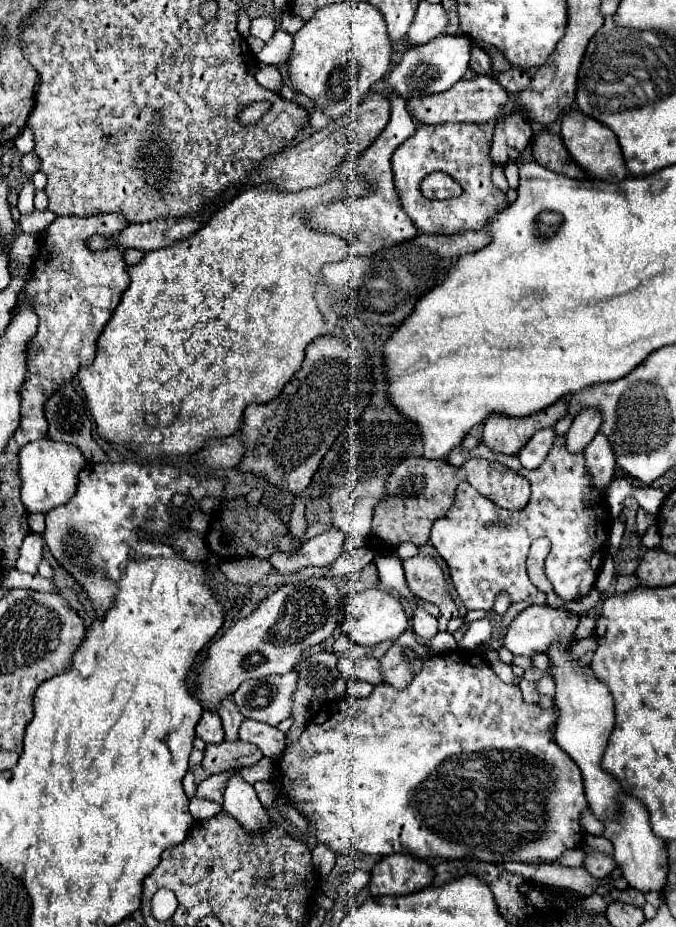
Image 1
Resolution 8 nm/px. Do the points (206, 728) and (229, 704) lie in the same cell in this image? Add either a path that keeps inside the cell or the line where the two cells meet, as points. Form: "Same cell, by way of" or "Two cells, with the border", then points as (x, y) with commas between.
Two cells, with the border (217, 710), (217, 713), (219, 713), (222, 719), (223, 729), (225, 732), (224, 740)

